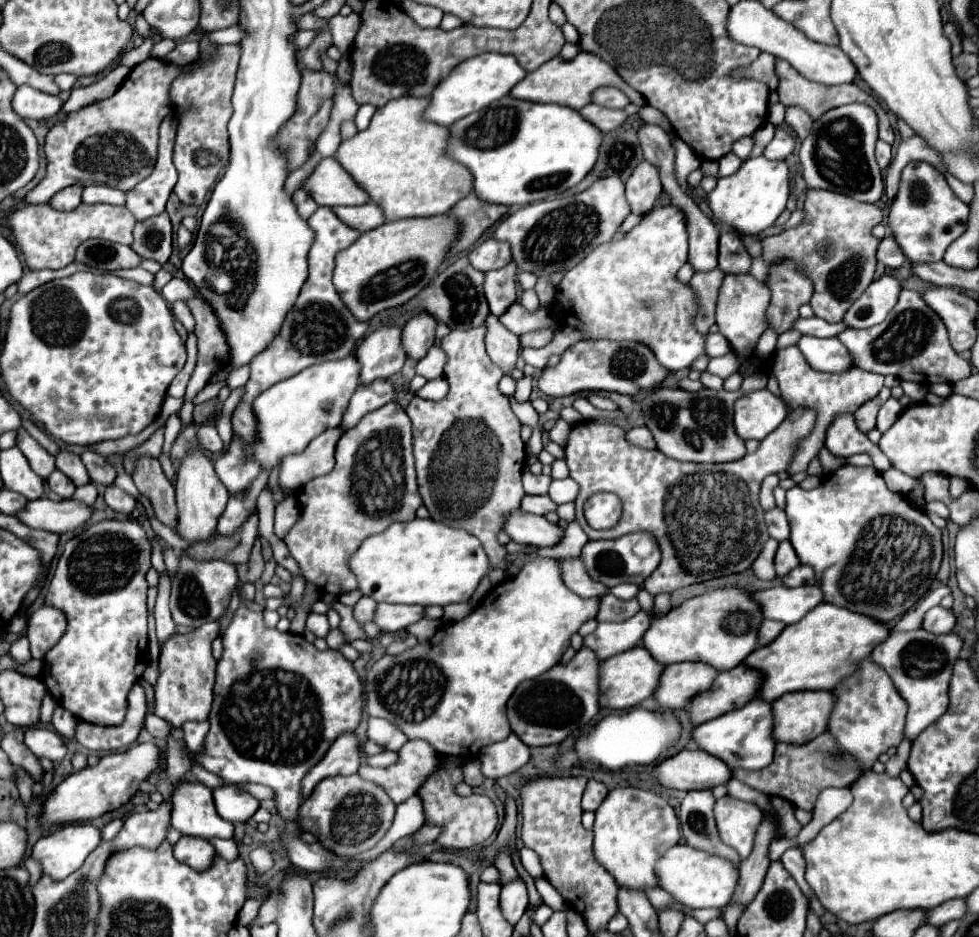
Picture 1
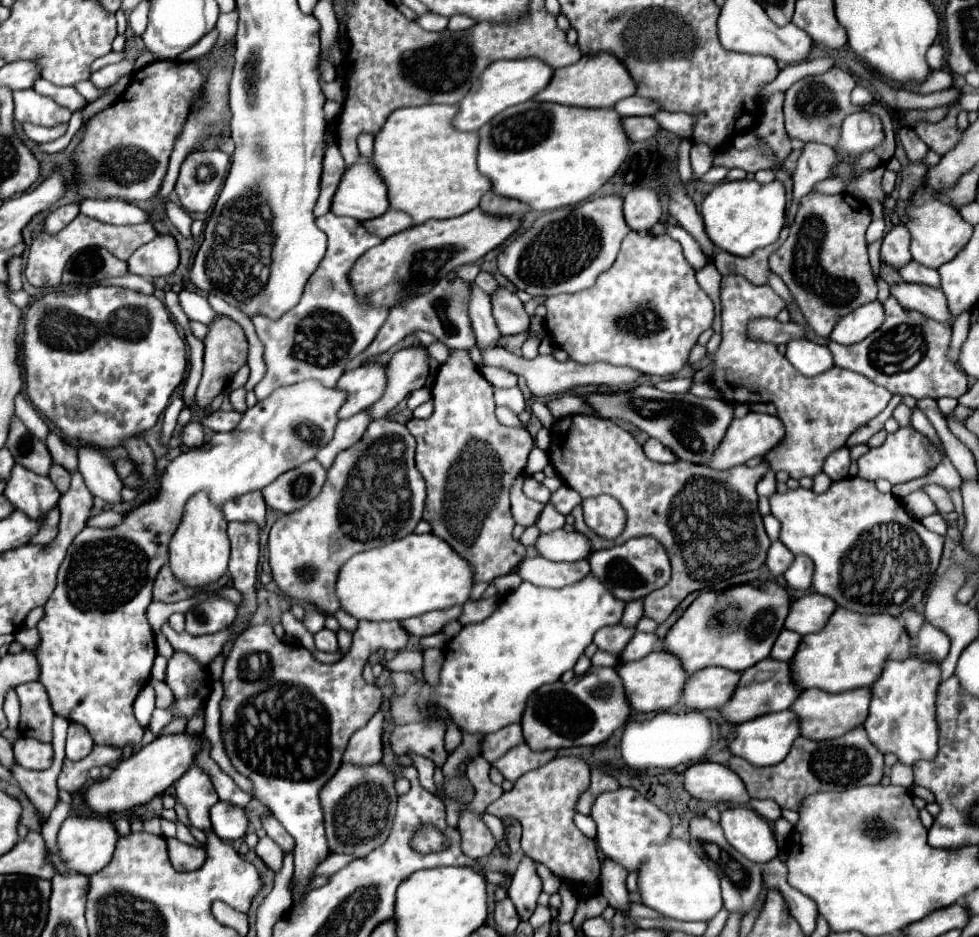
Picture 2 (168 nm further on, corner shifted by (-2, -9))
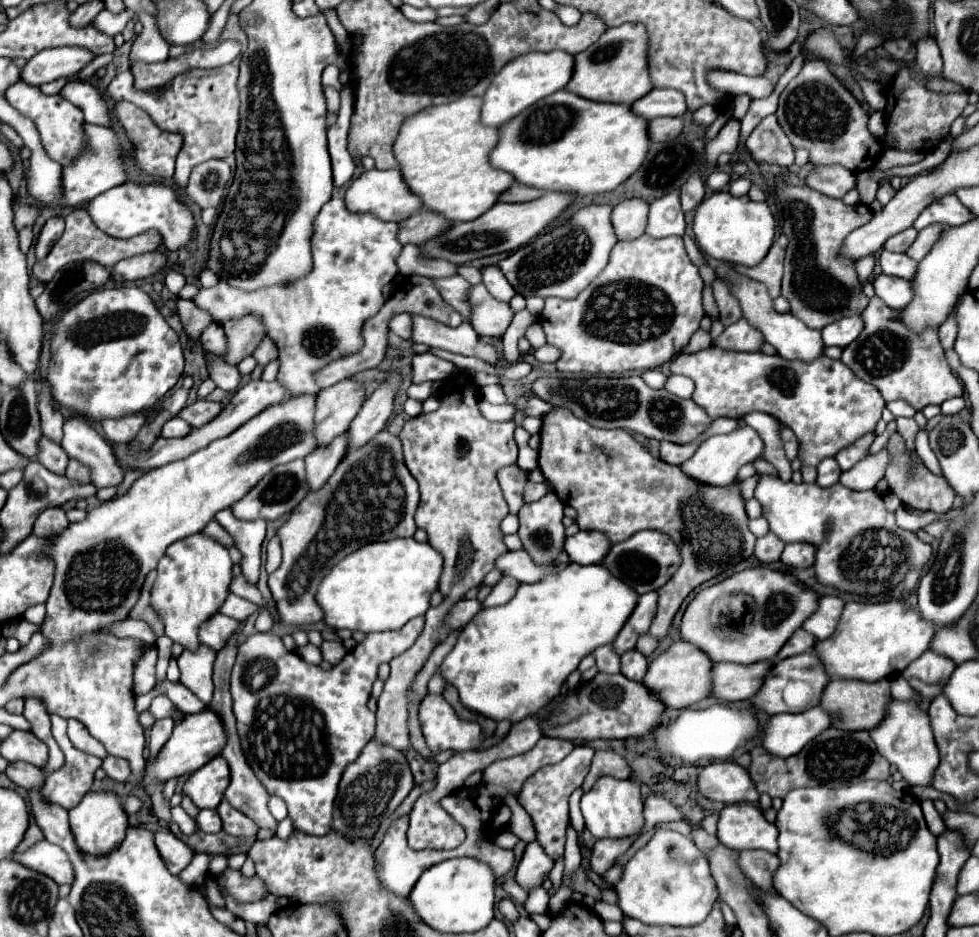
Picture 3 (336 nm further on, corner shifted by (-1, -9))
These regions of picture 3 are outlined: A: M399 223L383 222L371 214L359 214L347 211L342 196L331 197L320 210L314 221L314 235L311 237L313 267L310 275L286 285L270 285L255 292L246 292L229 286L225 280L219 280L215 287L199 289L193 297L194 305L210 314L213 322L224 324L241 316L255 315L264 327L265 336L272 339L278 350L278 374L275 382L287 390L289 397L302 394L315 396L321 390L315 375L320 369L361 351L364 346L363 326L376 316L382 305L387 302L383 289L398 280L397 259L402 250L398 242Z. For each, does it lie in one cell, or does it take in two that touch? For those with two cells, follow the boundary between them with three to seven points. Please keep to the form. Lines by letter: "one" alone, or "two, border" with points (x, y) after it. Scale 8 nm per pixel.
A: one

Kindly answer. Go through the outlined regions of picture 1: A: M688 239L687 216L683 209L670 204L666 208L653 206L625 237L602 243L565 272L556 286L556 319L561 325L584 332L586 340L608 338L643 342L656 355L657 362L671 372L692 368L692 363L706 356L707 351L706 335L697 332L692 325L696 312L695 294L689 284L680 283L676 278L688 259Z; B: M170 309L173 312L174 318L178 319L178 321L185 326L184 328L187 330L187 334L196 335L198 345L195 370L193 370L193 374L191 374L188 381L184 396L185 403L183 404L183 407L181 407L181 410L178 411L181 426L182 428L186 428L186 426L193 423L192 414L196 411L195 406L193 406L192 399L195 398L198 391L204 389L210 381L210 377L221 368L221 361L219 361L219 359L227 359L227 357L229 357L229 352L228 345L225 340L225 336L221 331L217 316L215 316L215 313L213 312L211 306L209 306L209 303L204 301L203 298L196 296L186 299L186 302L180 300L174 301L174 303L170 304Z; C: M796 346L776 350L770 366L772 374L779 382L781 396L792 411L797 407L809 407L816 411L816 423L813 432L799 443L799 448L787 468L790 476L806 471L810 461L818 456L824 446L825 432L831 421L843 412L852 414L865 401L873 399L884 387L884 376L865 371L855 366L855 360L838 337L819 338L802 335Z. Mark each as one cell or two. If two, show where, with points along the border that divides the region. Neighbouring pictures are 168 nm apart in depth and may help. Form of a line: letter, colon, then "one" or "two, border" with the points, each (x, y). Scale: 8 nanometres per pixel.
A: one
B: two, border (186, 302), (186, 306), (195, 321), (194, 333)
C: two, border (796, 345), (806, 362), (816, 370), (840, 372), (853, 366), (855, 367)

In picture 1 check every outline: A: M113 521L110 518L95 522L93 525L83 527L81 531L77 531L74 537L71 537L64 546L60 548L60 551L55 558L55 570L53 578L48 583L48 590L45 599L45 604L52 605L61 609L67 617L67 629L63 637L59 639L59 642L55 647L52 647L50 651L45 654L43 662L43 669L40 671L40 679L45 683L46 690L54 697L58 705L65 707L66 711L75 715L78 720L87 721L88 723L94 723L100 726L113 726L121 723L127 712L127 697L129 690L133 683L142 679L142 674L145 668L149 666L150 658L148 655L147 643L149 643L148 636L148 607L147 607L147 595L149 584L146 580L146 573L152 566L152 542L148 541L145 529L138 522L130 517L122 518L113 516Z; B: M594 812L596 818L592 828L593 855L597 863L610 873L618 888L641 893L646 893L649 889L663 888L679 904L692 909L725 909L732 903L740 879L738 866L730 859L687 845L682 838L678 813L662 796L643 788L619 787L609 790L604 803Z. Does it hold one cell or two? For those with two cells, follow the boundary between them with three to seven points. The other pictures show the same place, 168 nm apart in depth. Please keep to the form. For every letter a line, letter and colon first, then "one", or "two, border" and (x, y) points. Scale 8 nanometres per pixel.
A: one
B: two, border (682, 841), (669, 848), (655, 863), (655, 873), (660, 887)

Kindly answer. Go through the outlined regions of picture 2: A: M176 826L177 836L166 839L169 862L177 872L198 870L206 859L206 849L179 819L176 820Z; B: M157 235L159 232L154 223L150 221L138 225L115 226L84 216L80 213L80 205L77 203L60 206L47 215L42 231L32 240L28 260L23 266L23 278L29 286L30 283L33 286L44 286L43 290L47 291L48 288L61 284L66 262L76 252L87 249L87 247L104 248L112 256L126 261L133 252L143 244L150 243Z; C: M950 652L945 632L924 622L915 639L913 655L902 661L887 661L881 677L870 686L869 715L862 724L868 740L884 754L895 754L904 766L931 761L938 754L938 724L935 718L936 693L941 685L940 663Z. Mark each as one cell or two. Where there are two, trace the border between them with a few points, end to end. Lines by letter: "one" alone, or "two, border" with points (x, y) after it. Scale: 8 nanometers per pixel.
A: two, border (176, 838), (186, 843), (203, 847)
B: two, border (80, 213), (52, 235), (41, 231)
C: two, border (913, 654), (926, 659), (939, 663)

